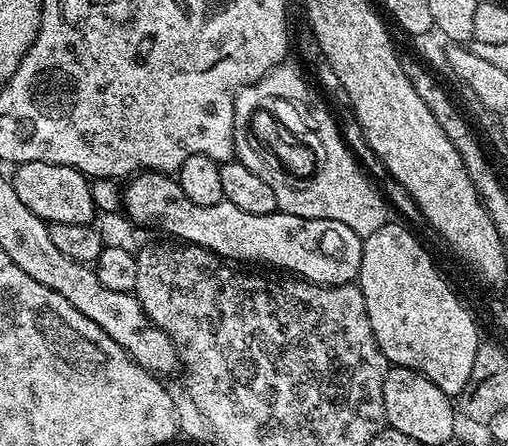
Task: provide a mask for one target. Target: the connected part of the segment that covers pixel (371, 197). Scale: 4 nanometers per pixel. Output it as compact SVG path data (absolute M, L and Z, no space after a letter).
M280 65L274 67L264 79L258 79L250 87L242 87L235 95L235 123L243 123L247 119L247 111L263 99L263 95L280 95L282 99L293 101L299 107L299 116L313 133L319 135L324 143L324 165L321 173L312 179L309 185L294 187L292 191L275 191L279 202L278 210L290 215L300 215L310 219L325 221L341 221L353 229L353 233L364 237L372 235L377 228L389 222L387 203L383 195L371 184L369 176L363 172L361 164L355 160L353 152L347 148L345 140L339 136L339 131L331 127L331 115L318 103L319 95L307 84L307 79L295 67Z

